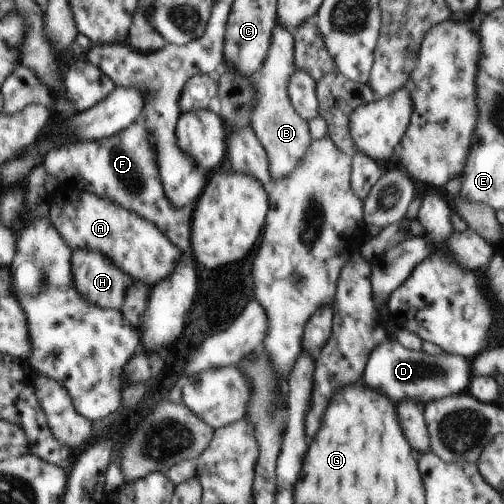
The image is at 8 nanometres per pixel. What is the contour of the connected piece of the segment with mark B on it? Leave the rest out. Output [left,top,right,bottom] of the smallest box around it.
[251,25,310,184]

